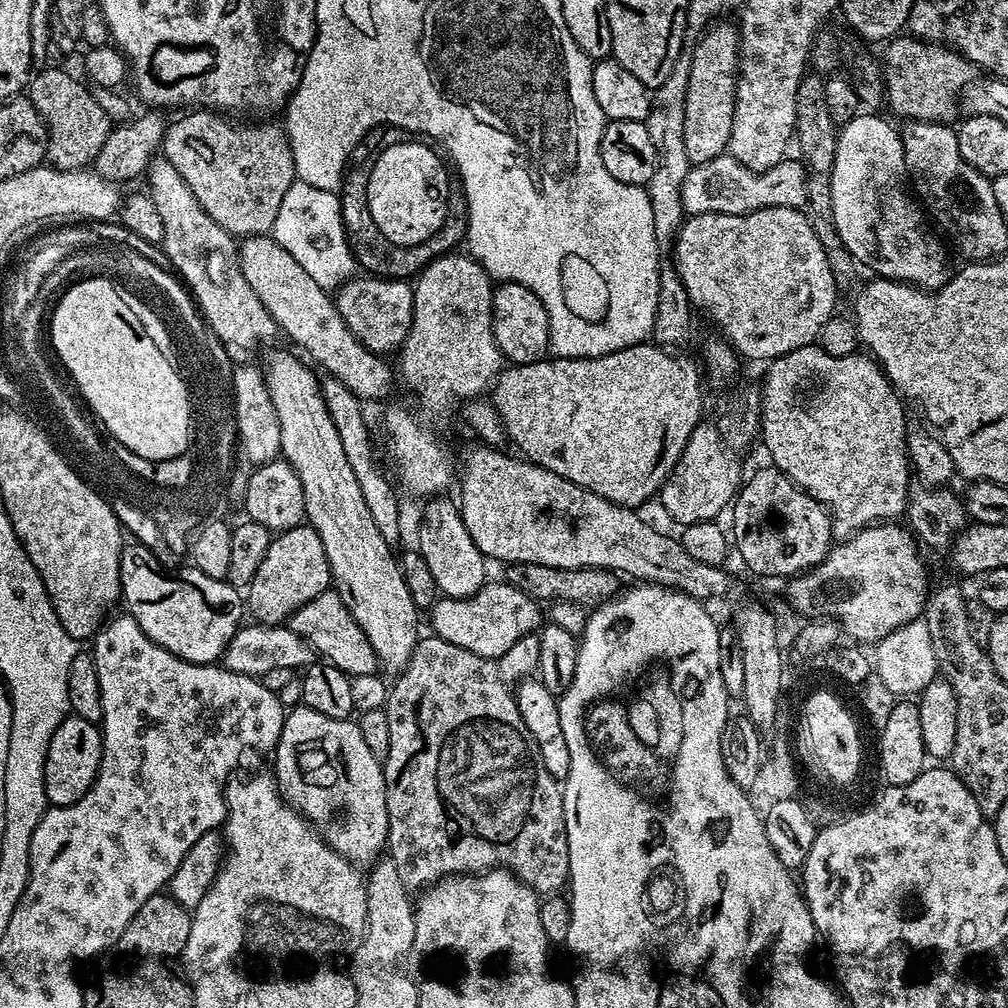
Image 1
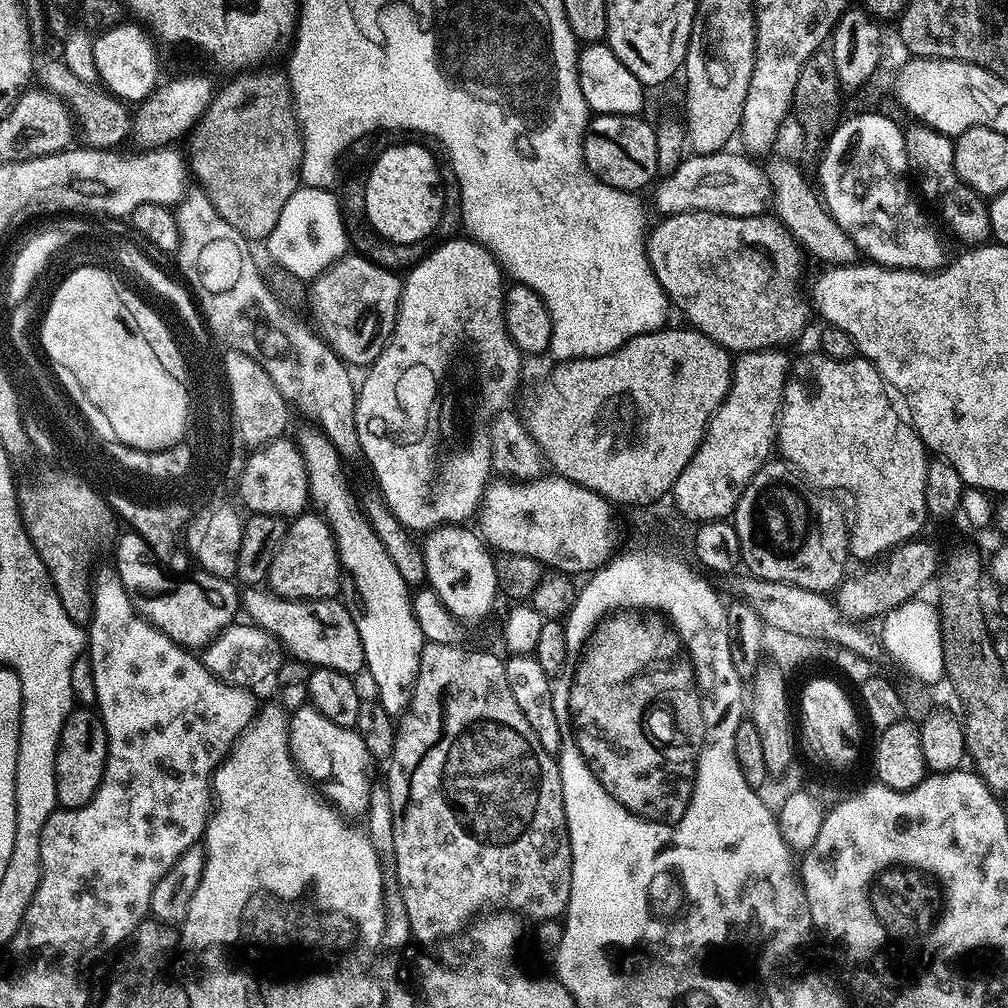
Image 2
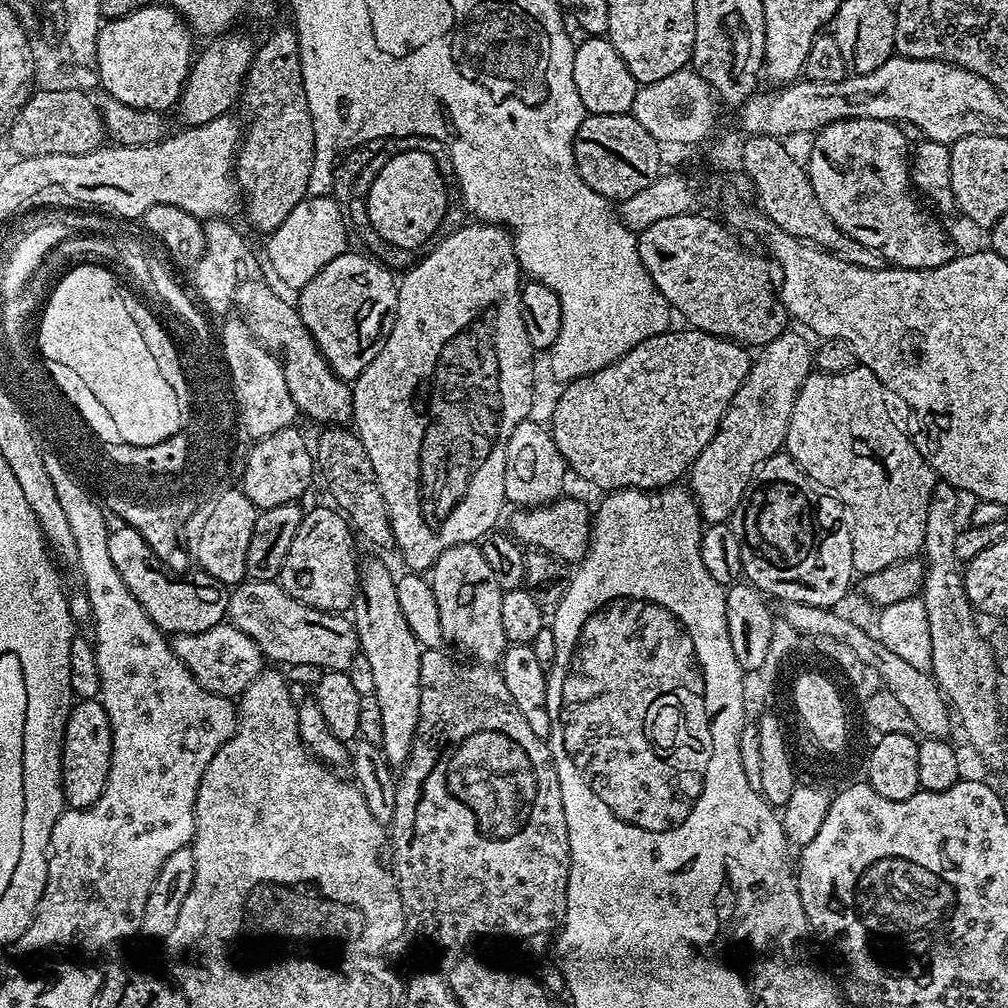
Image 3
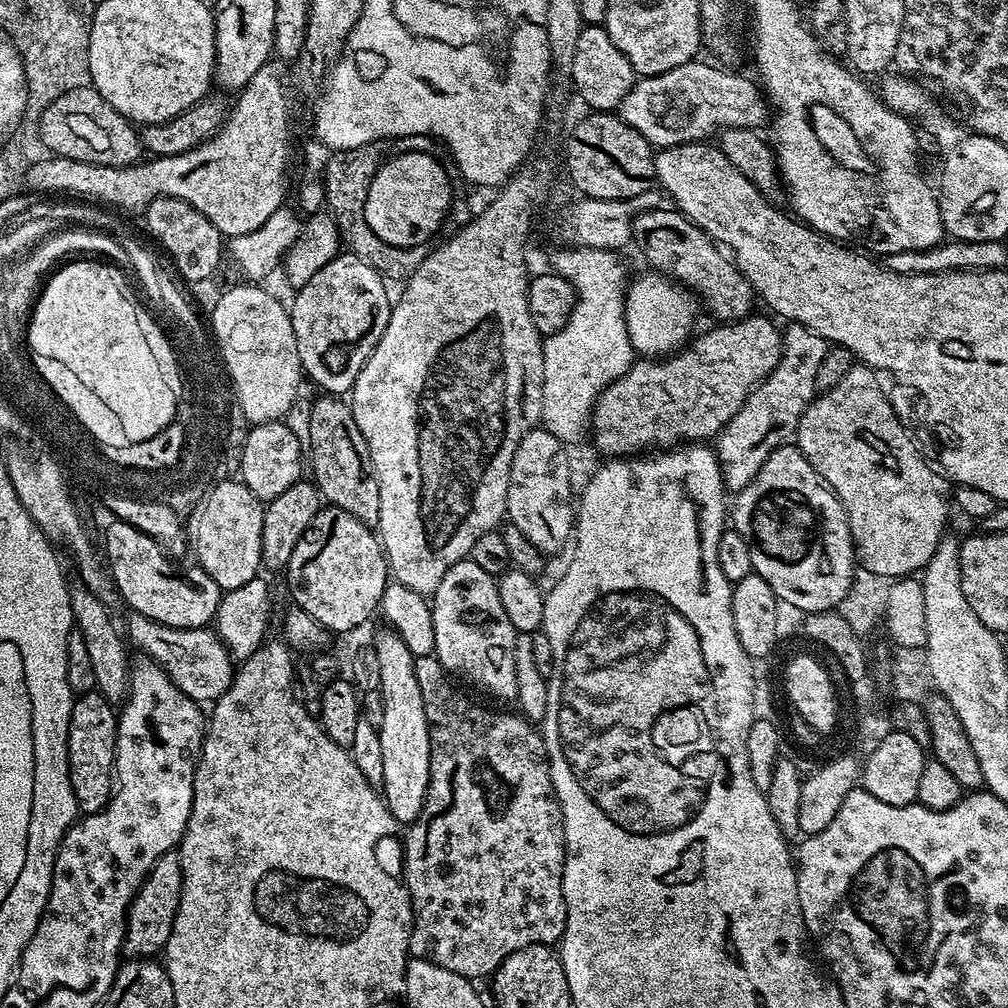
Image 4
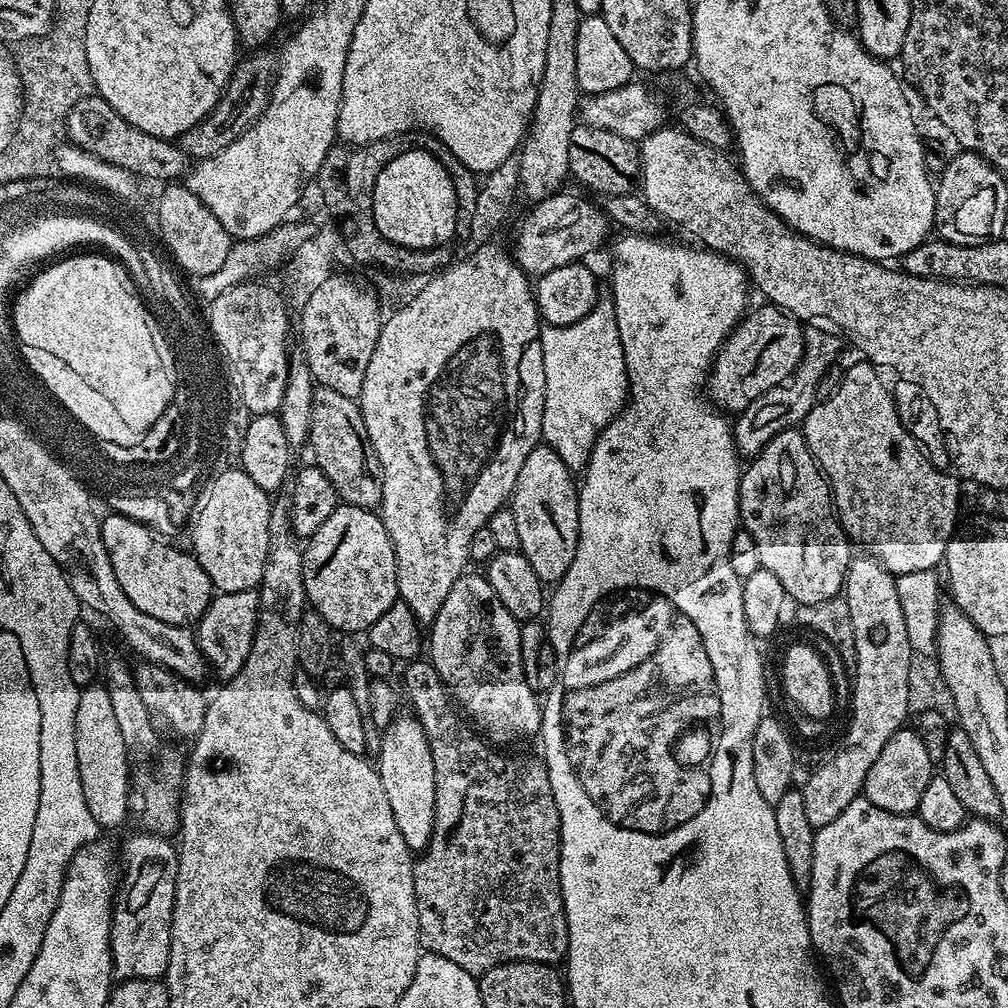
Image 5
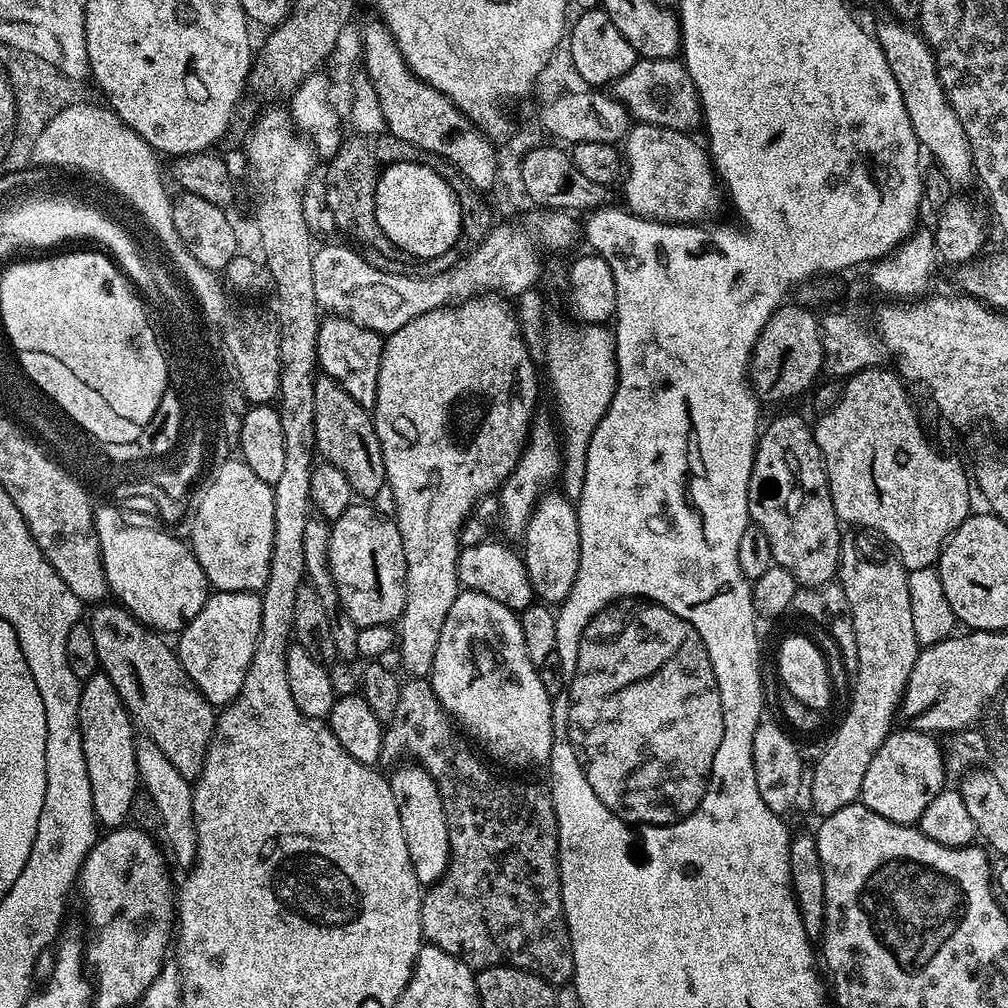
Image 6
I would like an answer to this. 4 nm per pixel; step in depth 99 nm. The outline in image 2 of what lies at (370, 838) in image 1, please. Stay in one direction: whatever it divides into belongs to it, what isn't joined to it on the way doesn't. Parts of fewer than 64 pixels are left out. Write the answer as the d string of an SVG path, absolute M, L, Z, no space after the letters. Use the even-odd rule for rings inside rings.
M305 706L296 713L293 711L288 721L288 753L292 756L292 763L309 781L329 779L323 795L332 808L341 813L344 811L345 817L363 817L367 813L374 781L368 777L368 751L355 730L338 726L318 709Z

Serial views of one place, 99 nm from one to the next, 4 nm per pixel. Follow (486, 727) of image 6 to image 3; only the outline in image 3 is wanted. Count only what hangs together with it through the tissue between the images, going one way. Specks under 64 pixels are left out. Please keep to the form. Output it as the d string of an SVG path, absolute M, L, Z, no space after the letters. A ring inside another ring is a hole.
M456 544L439 556L430 569L430 583L434 590L434 598L438 602L438 618L444 631L444 640L453 640L464 652L469 652L473 661L499 665L504 658L504 650L509 642L502 630L502 593L498 582L494 582L494 573L482 558L476 544Z

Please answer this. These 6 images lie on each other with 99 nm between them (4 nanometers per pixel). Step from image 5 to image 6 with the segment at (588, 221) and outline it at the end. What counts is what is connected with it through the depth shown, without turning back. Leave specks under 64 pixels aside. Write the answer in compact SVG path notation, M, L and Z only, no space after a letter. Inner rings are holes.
M532 210L523 217L524 224L500 224L497 223L495 227L491 229L485 238L481 239L476 249L469 254L465 260L457 262L453 268L448 268L445 272L440 272L437 276L399 276L396 272L383 272L380 268L375 268L368 260L363 260L358 253L352 248L347 248L344 244L324 244L315 249L312 254L312 269L314 270L314 294L316 295L317 305L325 313L342 316L345 320L352 320L358 326L363 328L369 328L371 332L379 332L381 334L391 334L396 332L402 326L406 326L406 322L410 322L414 318L418 318L422 314L426 314L430 310L435 308L442 308L445 306L455 306L465 300L471 300L481 294L499 294L504 298L518 298L523 292L531 292L537 287L536 279L540 276L540 264L536 261L536 247L541 248L544 252L564 252L572 243L575 242L576 236L578 240L578 220L571 211L553 211L553 210Z

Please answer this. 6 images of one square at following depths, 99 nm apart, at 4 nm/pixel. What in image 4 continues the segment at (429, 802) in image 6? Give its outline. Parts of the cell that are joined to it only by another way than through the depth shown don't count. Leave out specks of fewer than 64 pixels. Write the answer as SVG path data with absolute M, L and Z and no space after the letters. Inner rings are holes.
M387 626L381 629L376 641L371 641L370 646L378 654L378 667L382 669L382 682L379 687L384 699L382 726L379 729L384 779L382 795L397 825L407 826L419 821L424 796L428 793L432 743L422 702L422 690L414 674L416 657L397 632Z

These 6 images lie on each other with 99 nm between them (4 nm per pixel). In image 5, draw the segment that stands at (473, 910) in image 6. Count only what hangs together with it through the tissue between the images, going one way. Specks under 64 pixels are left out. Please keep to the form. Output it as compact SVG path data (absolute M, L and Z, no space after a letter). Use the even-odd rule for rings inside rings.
M427 659L409 660L403 668L404 692L408 695L409 702L412 703L411 711L419 720L420 725L424 727L424 733L432 751L436 775L436 817L432 827L432 839L429 841L427 852L413 861L412 868L415 894L420 894L420 904L422 904L421 930L424 930L424 940L429 943L427 951L433 956L450 958L450 962L458 962L462 970L473 974L489 972L494 966L508 964L512 960L559 965L559 960L561 963L568 954L568 915L564 912L564 899L560 889L560 815L554 798L554 790L550 786L547 766L544 765L543 759L537 757L535 760L532 756L503 756L502 753L488 748L487 742L483 740L485 737L454 707L448 689L436 673L436 667Z

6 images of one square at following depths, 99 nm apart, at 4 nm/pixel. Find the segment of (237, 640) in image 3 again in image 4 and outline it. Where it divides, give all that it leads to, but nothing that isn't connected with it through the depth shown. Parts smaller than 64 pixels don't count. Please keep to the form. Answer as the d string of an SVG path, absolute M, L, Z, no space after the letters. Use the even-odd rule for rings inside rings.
M129 611L127 615L127 639L132 644L136 643L147 659L155 660L175 682L178 690L182 690L182 694L197 702L215 702L219 696L226 694L232 685L234 661L228 655L226 645L211 627L171 628L146 618L140 612Z

